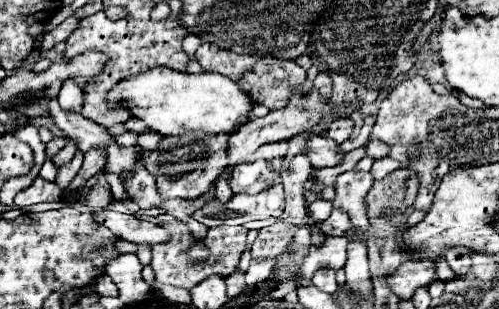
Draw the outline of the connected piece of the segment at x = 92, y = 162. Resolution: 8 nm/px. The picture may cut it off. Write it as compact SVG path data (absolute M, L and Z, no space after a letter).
M89 149L89 151L85 153L85 161L83 161L81 169L79 169L79 175L85 177L85 179L89 179L95 171L103 169L103 165L105 165L103 151L101 151L101 149Z

